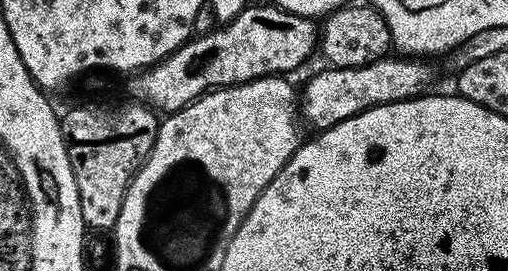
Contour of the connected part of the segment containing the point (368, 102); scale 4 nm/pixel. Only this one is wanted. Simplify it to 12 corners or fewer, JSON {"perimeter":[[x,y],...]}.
{"perimeter":[[415,56],[322,68],[298,113],[320,131],[374,106],[418,98],[431,70]]}

